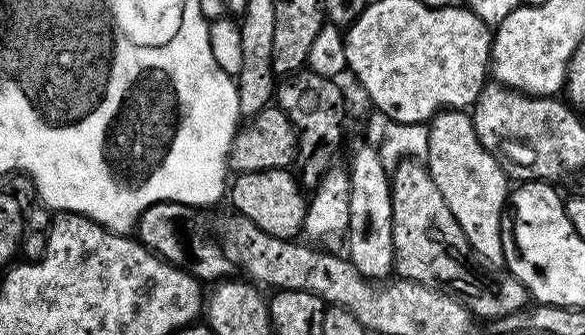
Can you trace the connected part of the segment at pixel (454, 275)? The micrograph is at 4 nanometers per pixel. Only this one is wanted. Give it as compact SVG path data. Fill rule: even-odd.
M405 159L393 166L390 198L394 273L398 277L407 277L409 281L455 297L475 318L506 317L527 308L527 291L513 273L498 273L502 271L491 271L486 267L477 269L462 258L462 253L471 252L470 244L466 242L464 231L460 231L456 219L452 219L452 211L448 211L444 195L440 195L436 183L432 183L430 170L423 162Z

